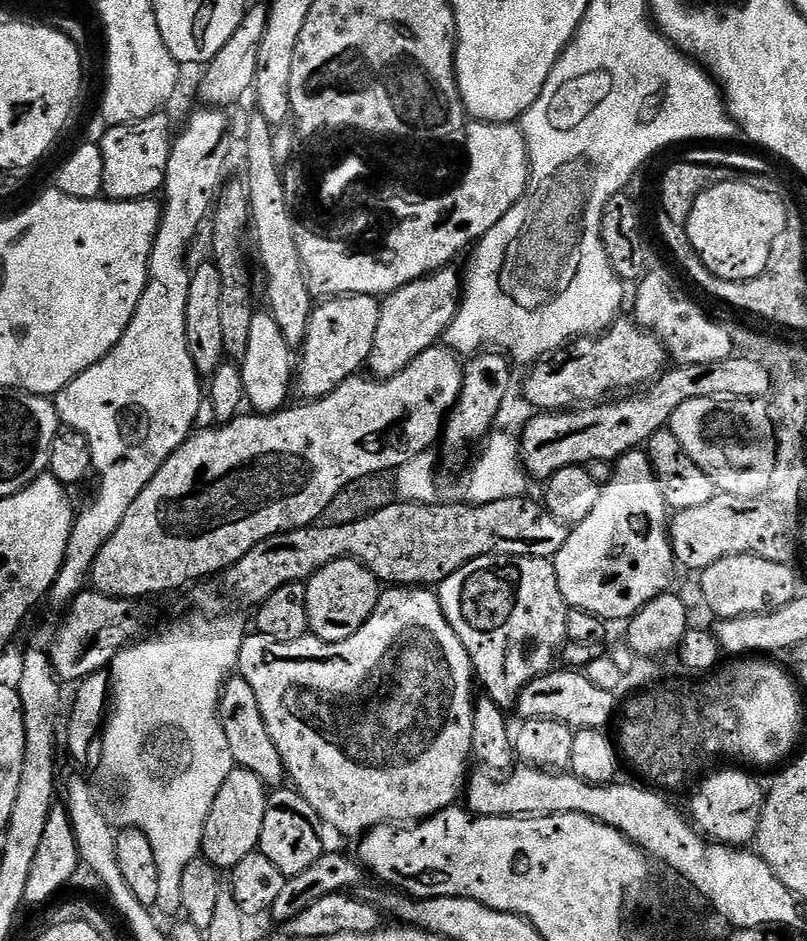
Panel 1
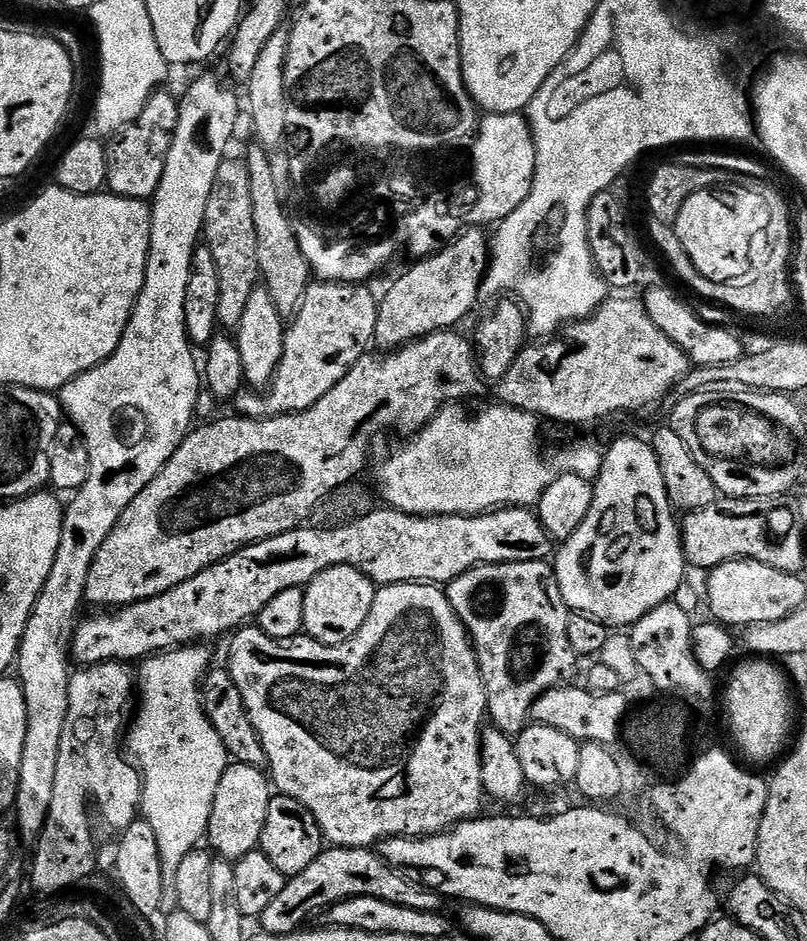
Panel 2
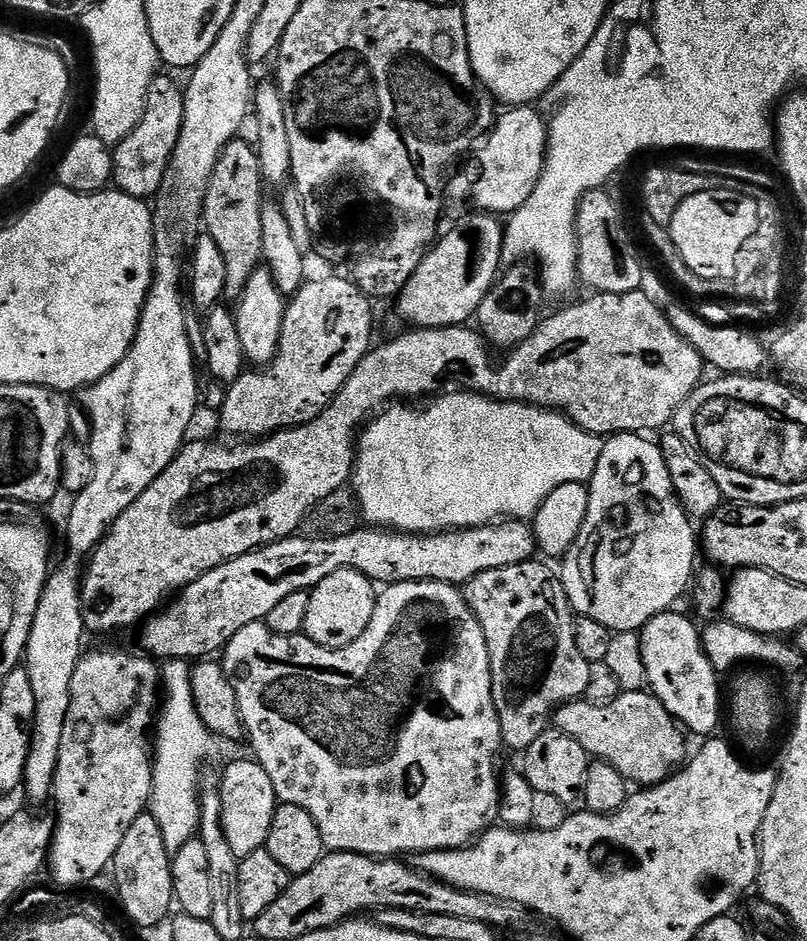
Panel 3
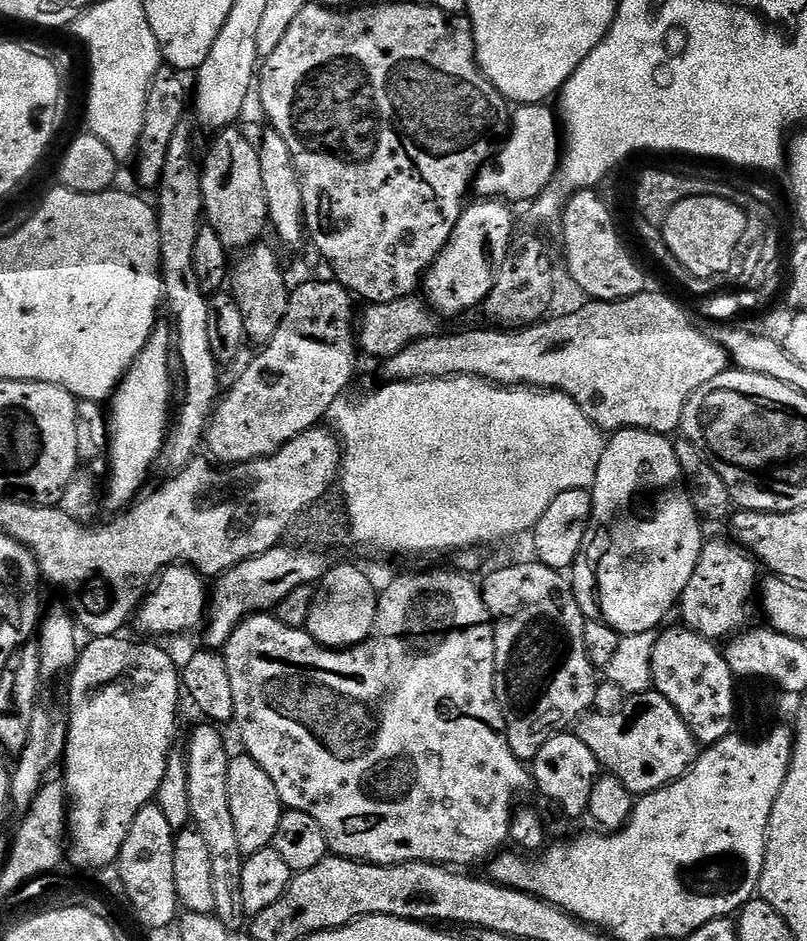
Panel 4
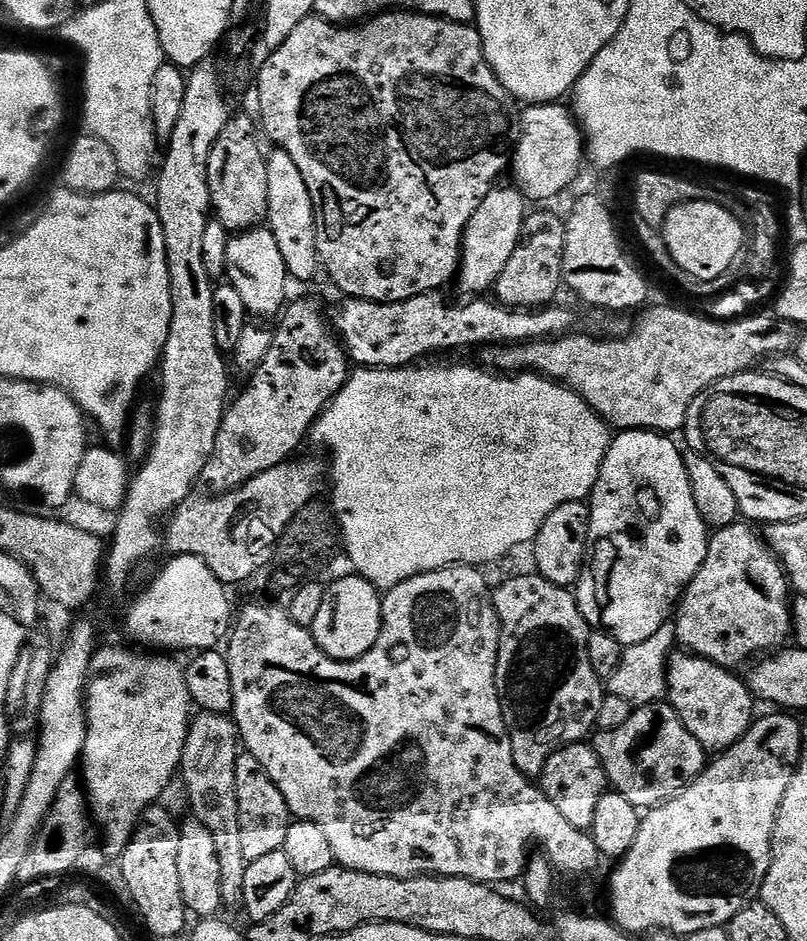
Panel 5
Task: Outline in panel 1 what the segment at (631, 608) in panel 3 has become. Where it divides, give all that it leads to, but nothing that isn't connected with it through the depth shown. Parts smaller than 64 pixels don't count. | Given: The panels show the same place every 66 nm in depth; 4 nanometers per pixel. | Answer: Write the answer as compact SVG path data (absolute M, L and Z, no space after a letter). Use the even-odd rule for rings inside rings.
M644 450L635 452L627 452L625 456L621 456L615 461L613 467L612 480L603 485L600 490L598 502L594 505L594 510L590 513L590 518L586 518L581 524L575 525L569 531L566 538L566 546L562 546L562 550L558 550L558 554L554 558L556 573L558 574L558 586L562 590L562 598L567 602L569 608L581 608L595 616L601 616L606 622L612 620L621 620L627 622L631 620L632 615L638 610L642 610L642 606L649 604L654 598L665 595L669 591L668 588L672 584L672 571L677 571L678 565L676 555L672 552L672 537L670 535L670 509L666 498L662 494L662 486L656 479L656 470L652 467L652 463L648 461L648 453Z

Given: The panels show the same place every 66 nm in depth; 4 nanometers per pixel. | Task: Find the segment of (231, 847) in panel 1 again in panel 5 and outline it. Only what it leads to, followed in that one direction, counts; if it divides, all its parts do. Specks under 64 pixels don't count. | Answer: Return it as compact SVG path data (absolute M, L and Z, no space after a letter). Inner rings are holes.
M247 750L241 751L234 766L234 782L238 794L238 826L242 834L242 854L247 860L263 858L283 849L286 830L290 823L290 813L286 798L274 786L271 778L262 770L262 762L251 756Z

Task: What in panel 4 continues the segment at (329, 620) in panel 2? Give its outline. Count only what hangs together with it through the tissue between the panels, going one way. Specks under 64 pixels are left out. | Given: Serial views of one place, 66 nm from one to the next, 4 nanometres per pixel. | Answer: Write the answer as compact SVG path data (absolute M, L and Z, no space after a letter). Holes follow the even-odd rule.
M352 564L329 567L318 581L316 597L310 610L306 630L323 648L343 650L361 644L372 632L376 621L376 602L378 588L360 568Z

